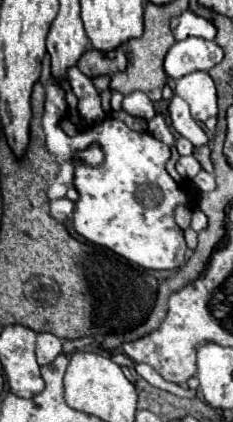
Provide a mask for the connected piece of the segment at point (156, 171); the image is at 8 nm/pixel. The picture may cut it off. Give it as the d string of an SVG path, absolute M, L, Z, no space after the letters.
M51 77L45 81L45 91L43 131L47 149L59 161L69 159L75 151L85 149L91 143L99 143L105 153L101 167L93 169L81 163L75 165L75 189L81 195L73 212L75 231L87 241L103 245L145 269L181 267L187 243L183 229L175 223L175 209L179 205L191 207L195 197L187 185L177 185L177 181L167 173L165 163L171 157L169 147L153 135L131 131L123 121L111 117L75 137L67 137L59 127L59 119L67 113L65 91Z

